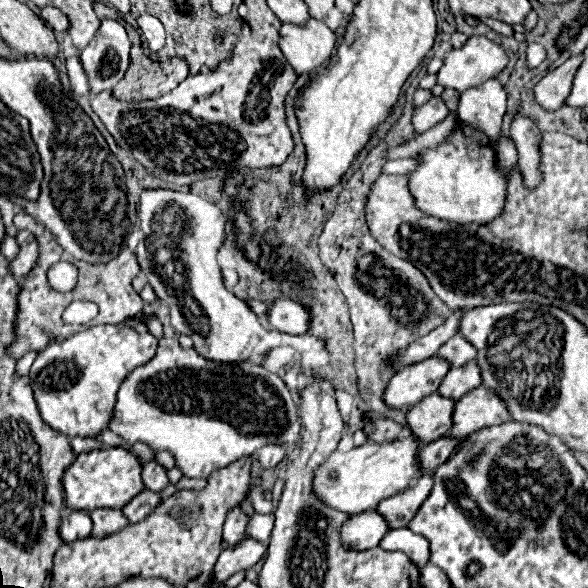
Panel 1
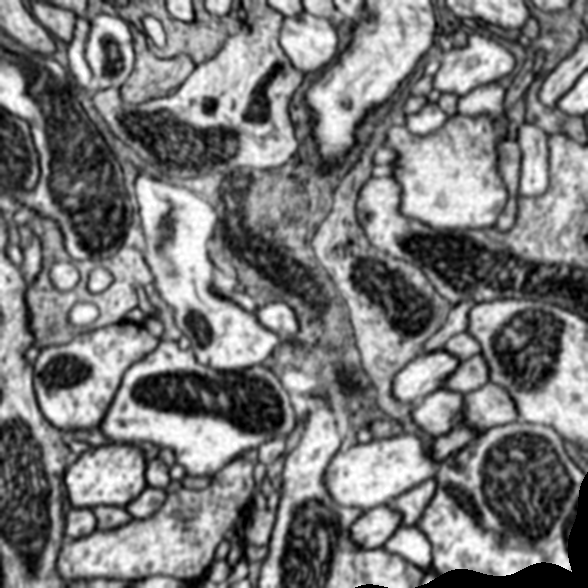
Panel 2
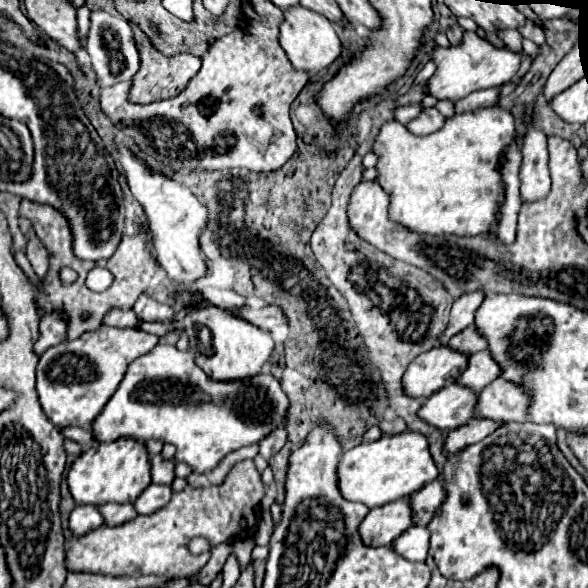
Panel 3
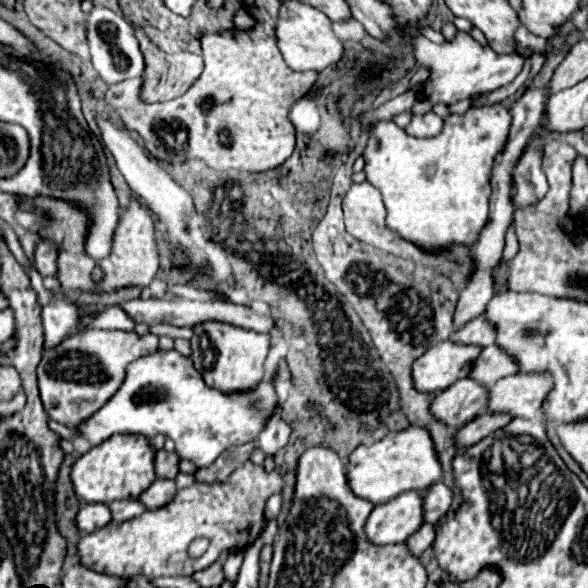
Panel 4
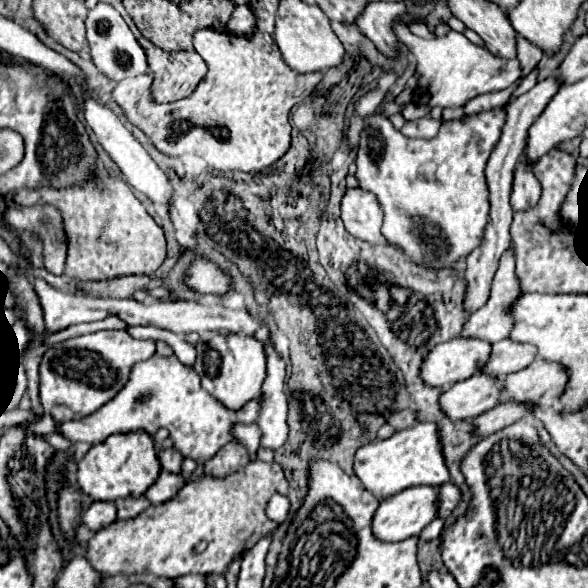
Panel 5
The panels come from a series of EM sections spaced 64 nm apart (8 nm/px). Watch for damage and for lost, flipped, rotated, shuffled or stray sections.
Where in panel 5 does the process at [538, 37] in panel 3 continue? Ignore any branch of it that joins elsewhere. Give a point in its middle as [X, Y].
[529, 54]

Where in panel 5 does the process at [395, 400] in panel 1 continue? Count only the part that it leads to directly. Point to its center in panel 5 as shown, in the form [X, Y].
[454, 361]

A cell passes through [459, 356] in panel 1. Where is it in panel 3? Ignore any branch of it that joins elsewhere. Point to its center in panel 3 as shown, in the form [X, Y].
[469, 343]

